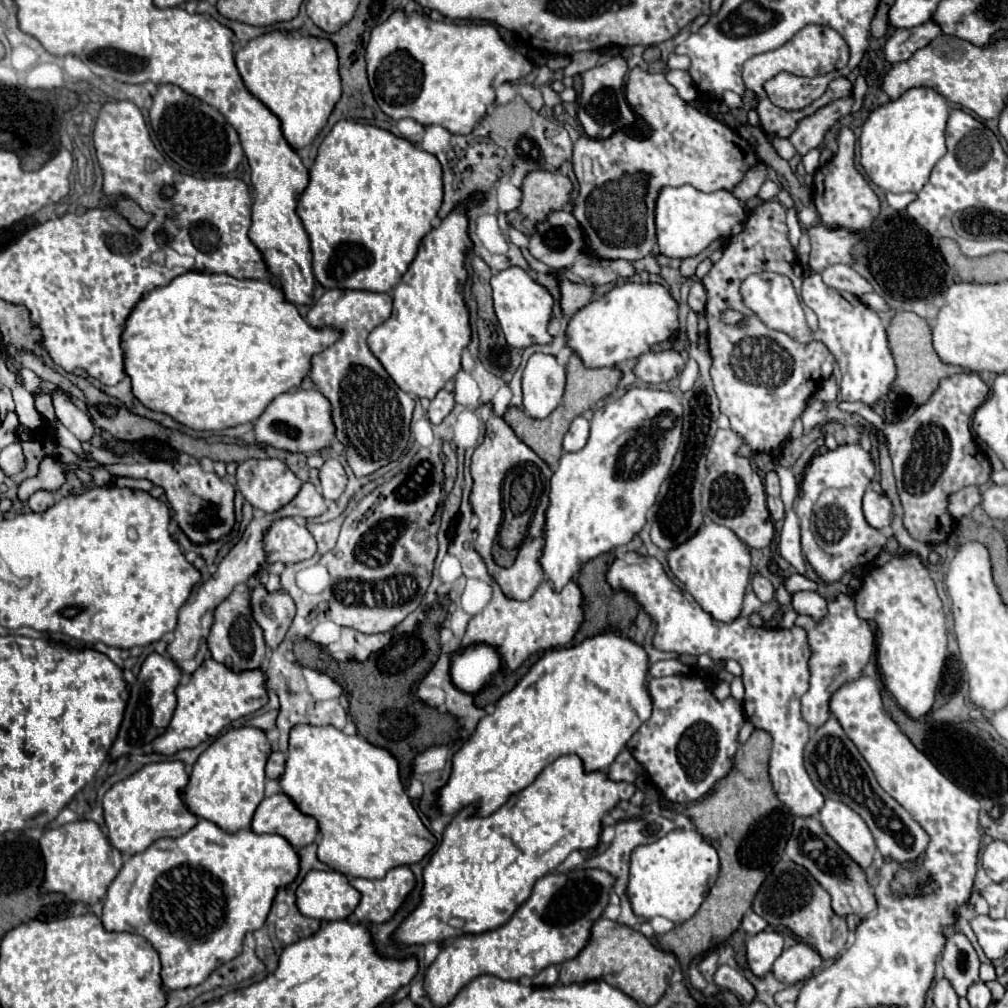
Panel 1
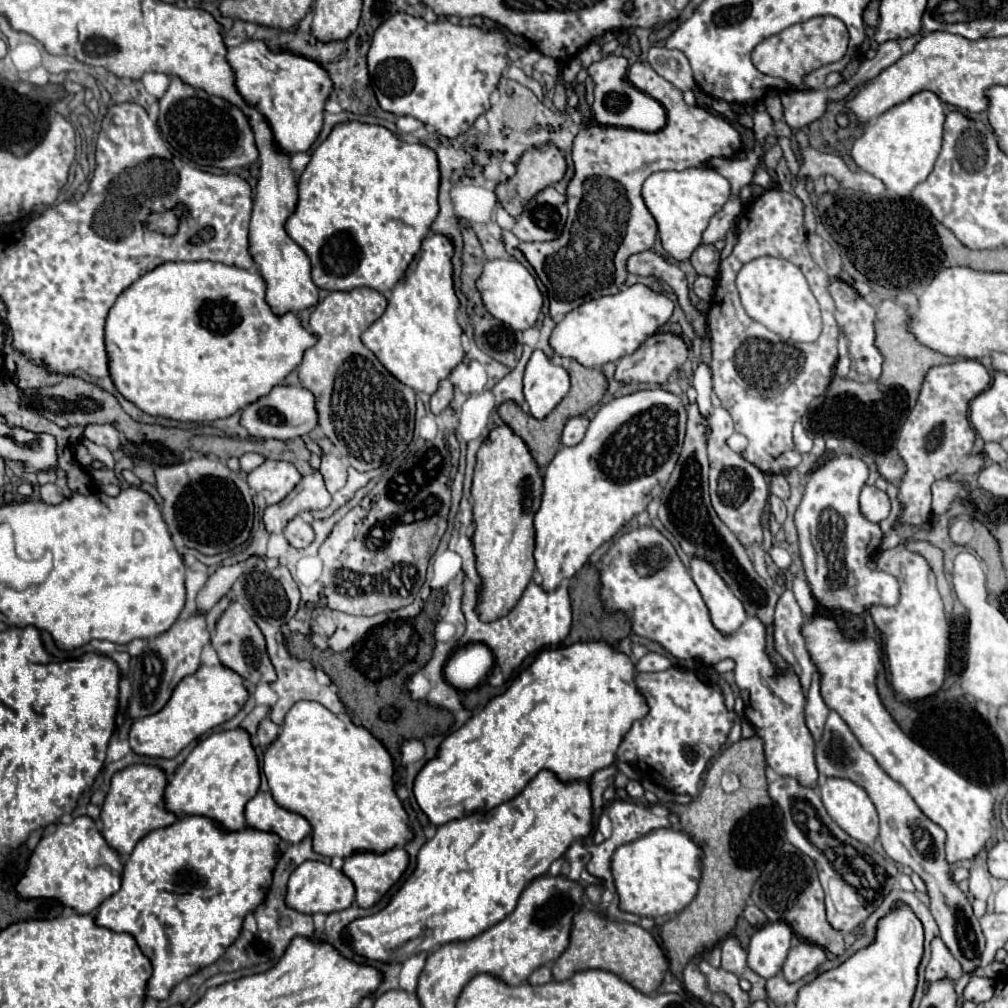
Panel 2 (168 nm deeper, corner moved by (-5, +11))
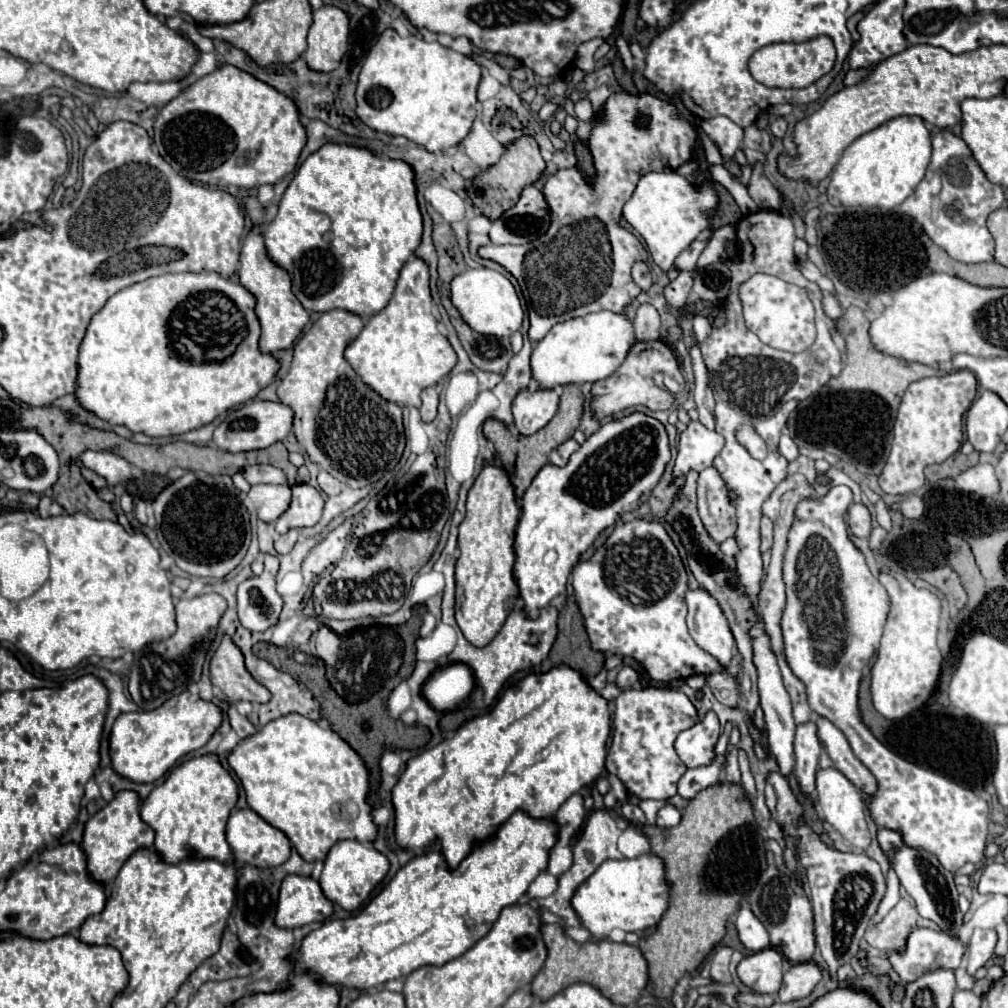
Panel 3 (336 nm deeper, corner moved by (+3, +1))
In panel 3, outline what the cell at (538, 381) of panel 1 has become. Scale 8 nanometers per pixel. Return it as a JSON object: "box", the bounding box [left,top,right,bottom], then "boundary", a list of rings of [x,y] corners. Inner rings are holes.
{"box":[512,390,558,436],"boundary":[[[522,390],[512,402],[514,424],[522,436],[530,436],[540,428],[544,428],[554,418],[556,412],[558,412],[558,394],[554,390],[536,390],[534,394],[530,394],[528,390]]]}

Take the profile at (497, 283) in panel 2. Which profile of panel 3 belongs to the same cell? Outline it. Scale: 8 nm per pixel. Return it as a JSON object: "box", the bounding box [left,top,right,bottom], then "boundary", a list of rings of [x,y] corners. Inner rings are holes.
{"box":[450,268,524,339],"boundary":[[[470,268],[454,276],[450,282],[450,300],[454,308],[458,308],[462,320],[474,332],[480,332],[484,336],[493,336],[497,339],[510,337],[516,330],[520,330],[524,320],[524,310],[520,306],[512,282],[490,268]]]}

